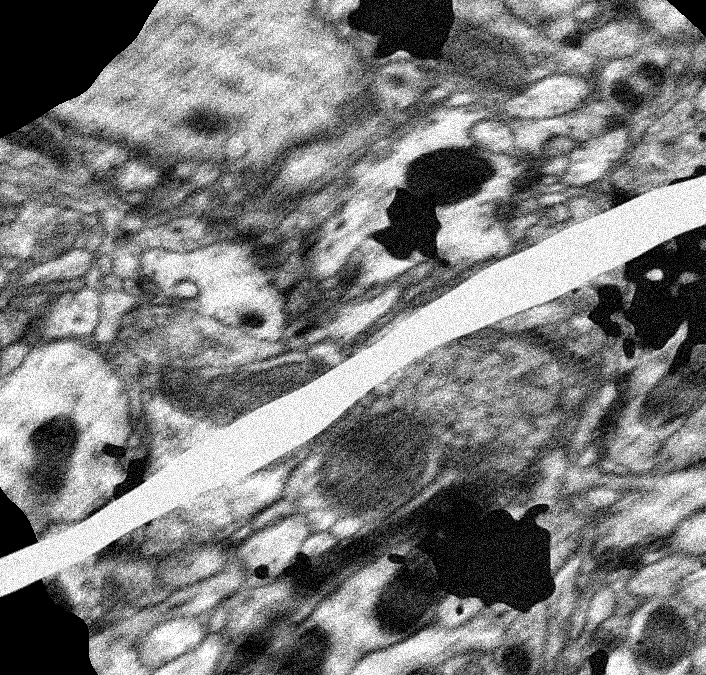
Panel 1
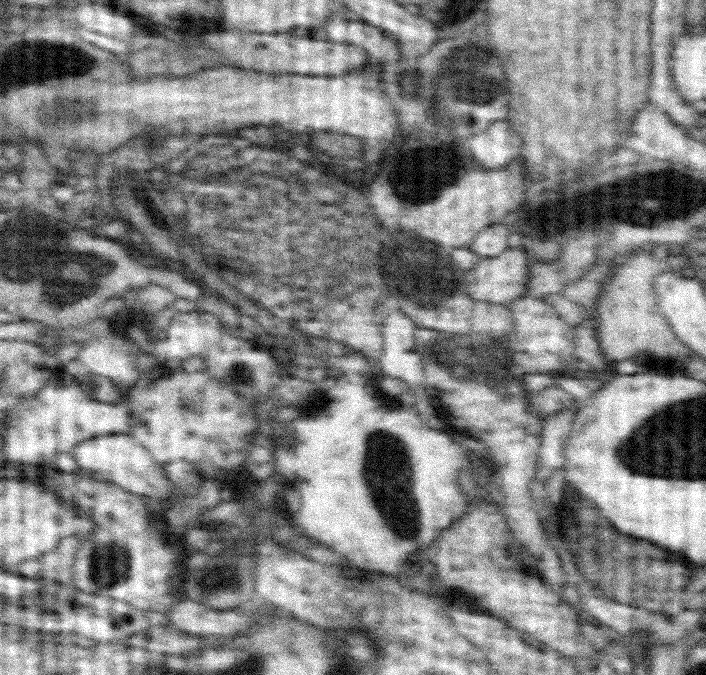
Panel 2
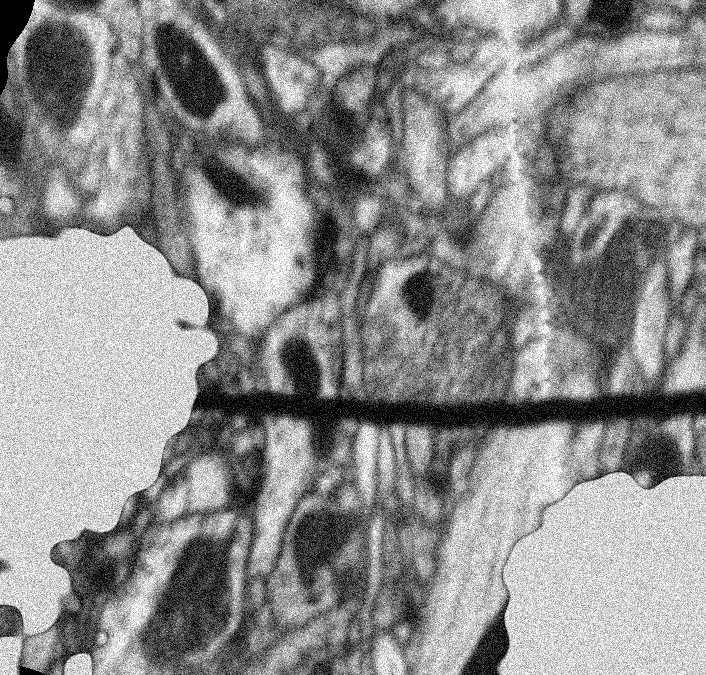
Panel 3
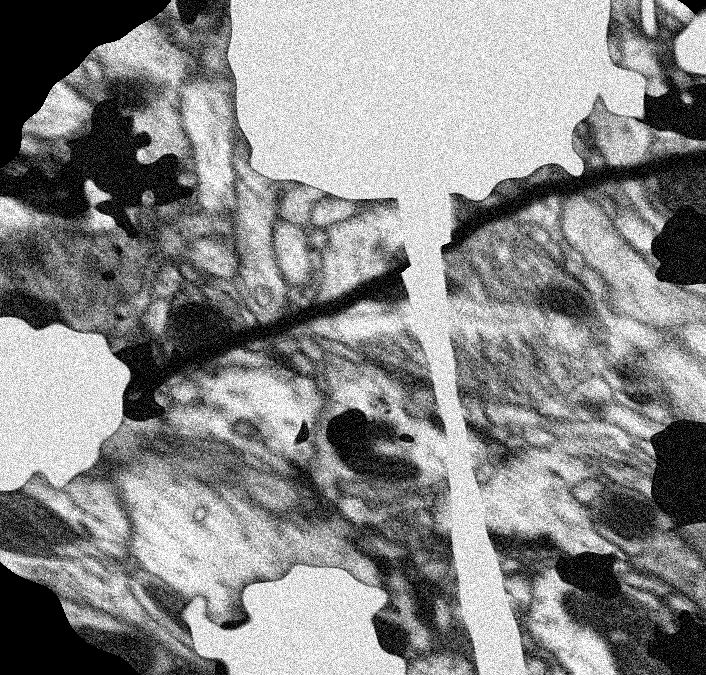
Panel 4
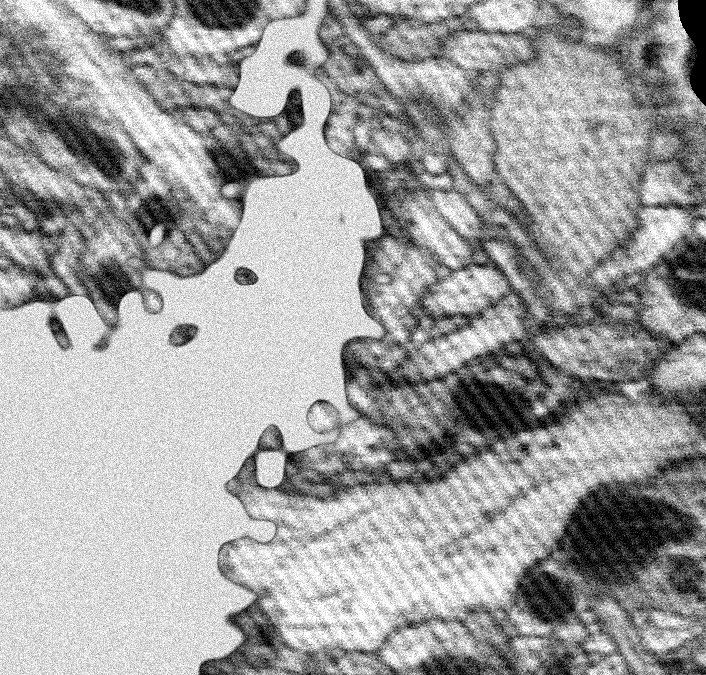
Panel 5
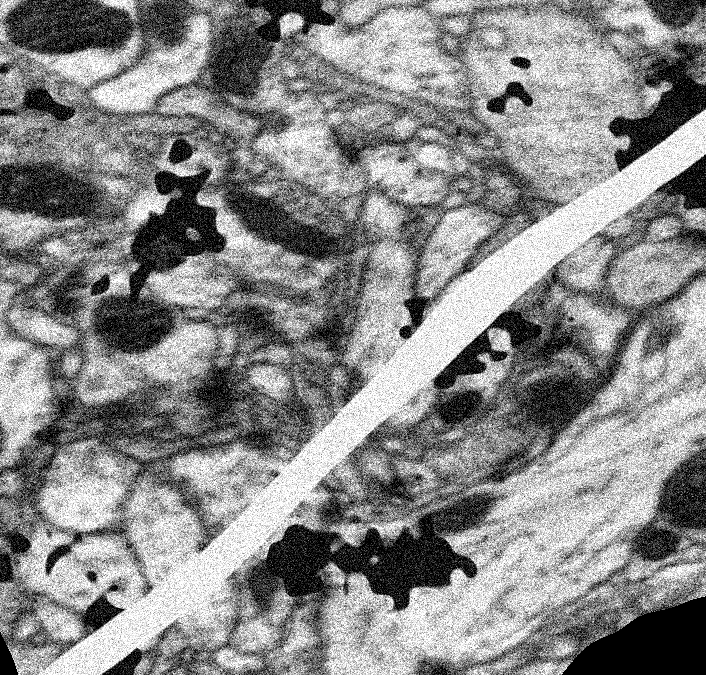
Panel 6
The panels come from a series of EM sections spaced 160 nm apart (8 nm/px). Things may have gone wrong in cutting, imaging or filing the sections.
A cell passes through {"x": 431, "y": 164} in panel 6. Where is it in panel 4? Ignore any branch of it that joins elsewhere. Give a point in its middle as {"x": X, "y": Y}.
{"x": 324, "y": 212}

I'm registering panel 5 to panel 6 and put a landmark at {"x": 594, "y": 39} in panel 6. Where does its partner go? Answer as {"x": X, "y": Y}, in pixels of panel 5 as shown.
{"x": 622, "y": 110}

